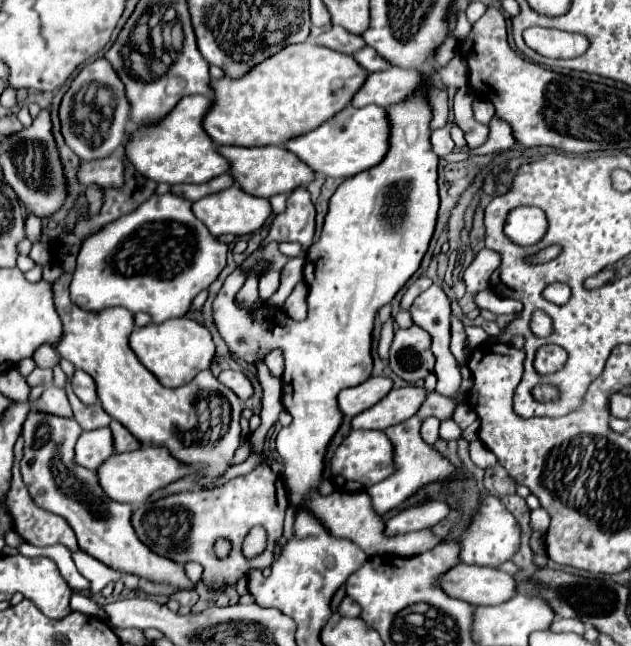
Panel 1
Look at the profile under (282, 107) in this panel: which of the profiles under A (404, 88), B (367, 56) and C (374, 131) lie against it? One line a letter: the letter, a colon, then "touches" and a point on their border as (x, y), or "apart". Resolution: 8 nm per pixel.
A: touches (358, 88)
B: touches (359, 64)
C: touches (316, 126)

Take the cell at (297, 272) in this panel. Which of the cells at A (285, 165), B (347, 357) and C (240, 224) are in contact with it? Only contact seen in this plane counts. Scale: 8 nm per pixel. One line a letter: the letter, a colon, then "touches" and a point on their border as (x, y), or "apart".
A: apart
B: touches (303, 267)
C: apart

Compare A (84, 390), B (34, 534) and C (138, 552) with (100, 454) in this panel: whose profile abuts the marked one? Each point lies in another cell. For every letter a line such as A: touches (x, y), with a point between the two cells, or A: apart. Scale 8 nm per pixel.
A: apart
B: apart
C: touches (74, 455)

